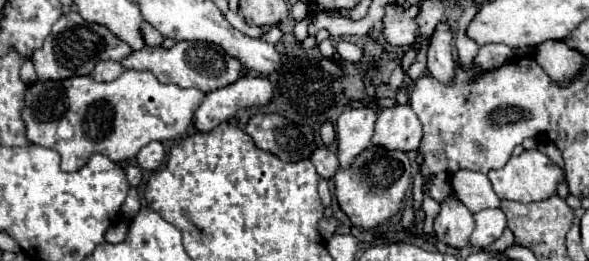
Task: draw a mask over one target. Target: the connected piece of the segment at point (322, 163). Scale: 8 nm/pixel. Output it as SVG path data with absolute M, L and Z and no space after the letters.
M327 146L315 148L313 154L311 154L311 162L313 162L313 166L317 168L317 174L323 176L323 178L333 178L335 170L339 168L337 154L331 152Z

